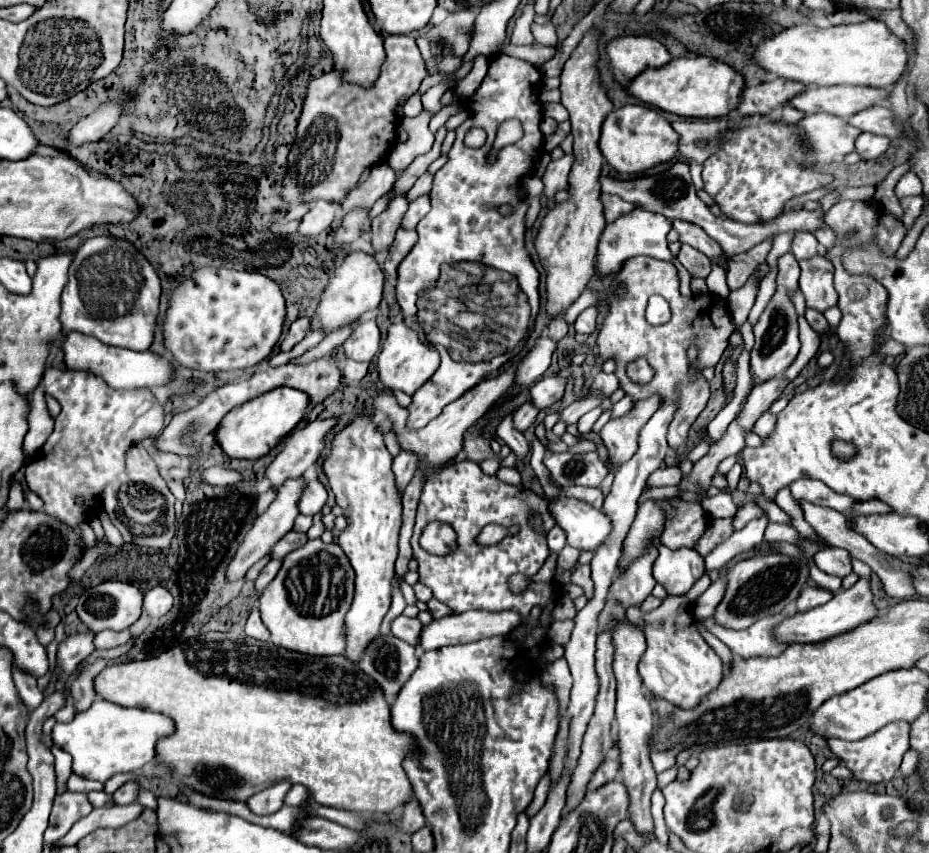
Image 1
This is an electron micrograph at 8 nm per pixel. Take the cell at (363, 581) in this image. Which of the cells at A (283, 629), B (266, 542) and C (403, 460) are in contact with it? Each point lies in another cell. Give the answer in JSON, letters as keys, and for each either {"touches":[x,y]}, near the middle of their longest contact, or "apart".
{"A":{"touches":[353,591]},"B":"apart","C":{"touches":[394,477]}}

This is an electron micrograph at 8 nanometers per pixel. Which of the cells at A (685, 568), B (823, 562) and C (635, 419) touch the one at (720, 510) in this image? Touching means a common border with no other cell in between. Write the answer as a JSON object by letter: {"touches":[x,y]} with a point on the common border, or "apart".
{"A":"apart","B":"apart","C":"apart"}

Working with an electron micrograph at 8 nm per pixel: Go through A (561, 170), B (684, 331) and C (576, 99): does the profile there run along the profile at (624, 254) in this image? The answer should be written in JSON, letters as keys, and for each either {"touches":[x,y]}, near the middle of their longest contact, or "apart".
{"A":"apart","B":{"touches":[646,256]},"C":{"touches":[597,248]}}

